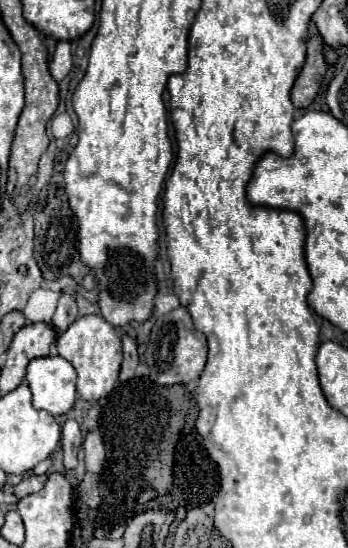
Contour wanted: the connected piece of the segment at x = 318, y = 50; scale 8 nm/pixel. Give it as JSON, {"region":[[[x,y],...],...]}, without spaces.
{"region":[[[316,35],[316,37],[310,37],[306,41],[306,45],[308,45],[308,55],[306,55],[304,67],[298,73],[296,83],[290,91],[292,103],[298,109],[304,109],[314,101],[314,97],[316,97],[320,85],[322,85],[324,73],[326,73],[326,61],[324,61],[324,55],[322,55],[324,39],[320,35]]]}

